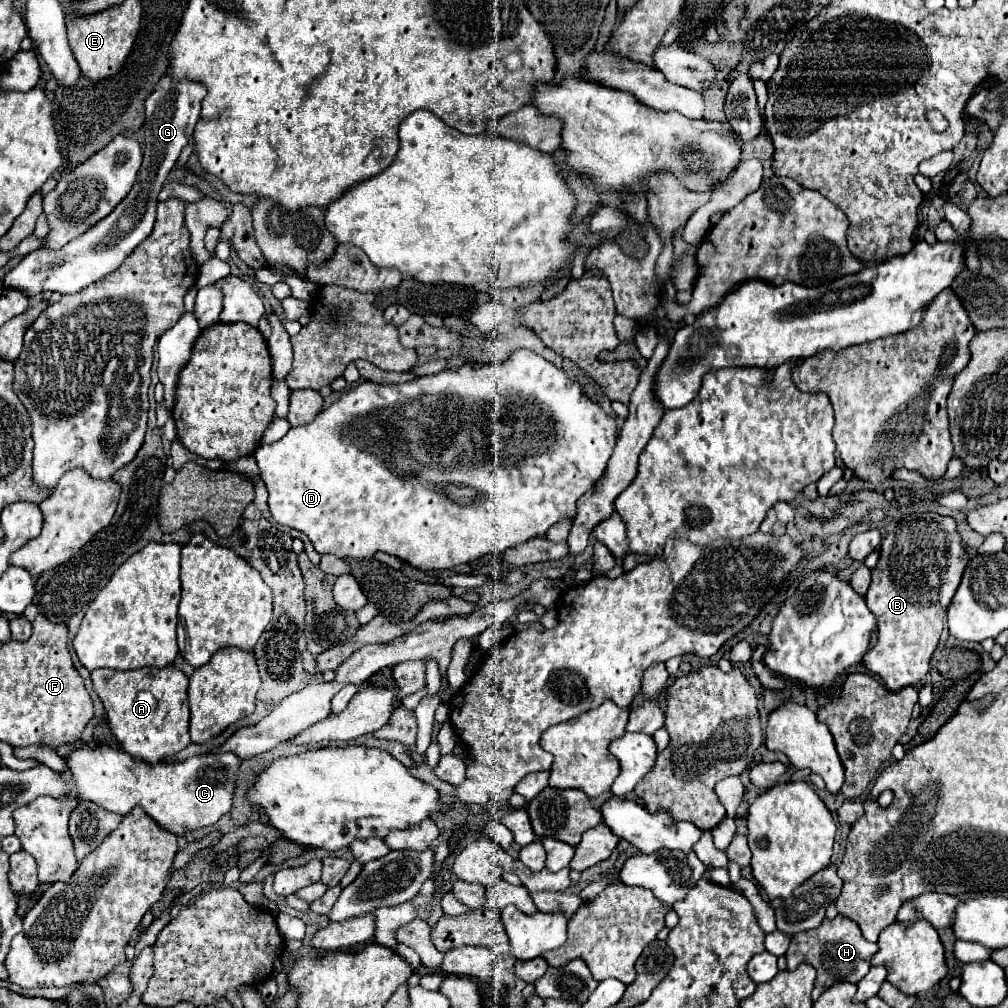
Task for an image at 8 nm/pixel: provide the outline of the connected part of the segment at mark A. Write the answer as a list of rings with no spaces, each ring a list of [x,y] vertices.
[[[174,665],[164,669],[148,667],[134,671],[94,669],[92,685],[106,709],[114,737],[134,759],[158,765],[190,745],[190,707],[186,695],[188,677]]]

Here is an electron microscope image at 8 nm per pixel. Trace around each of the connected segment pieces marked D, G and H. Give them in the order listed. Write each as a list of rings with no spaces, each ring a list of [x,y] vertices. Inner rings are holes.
[[[520,349],[512,353],[506,363],[482,365],[464,363],[456,369],[440,371],[430,377],[420,377],[410,383],[380,385],[374,381],[360,381],[354,389],[344,393],[328,409],[320,411],[312,423],[304,427],[292,427],[280,441],[262,445],[254,457],[260,461],[260,477],[268,489],[268,505],[272,517],[280,525],[288,525],[306,533],[318,553],[332,553],[336,557],[368,559],[376,551],[394,555],[416,569],[452,569],[470,559],[478,559],[490,553],[504,553],[510,547],[526,543],[532,537],[544,535],[550,525],[562,517],[574,517],[576,501],[582,497],[604,473],[604,467],[612,455],[618,431],[616,421],[580,393],[580,385],[566,377],[564,371],[536,355],[534,351]]]
[[[168,75],[160,79],[156,91],[146,99],[146,121],[144,121],[144,161],[136,175],[136,183],[132,191],[126,195],[124,203],[112,211],[106,219],[102,219],[88,233],[80,235],[72,243],[64,245],[62,251],[38,249],[28,253],[12,271],[4,277],[4,287],[24,289],[30,297],[44,291],[58,291],[62,295],[76,293],[82,287],[104,279],[112,271],[116,271],[122,261],[152,233],[156,219],[158,193],[166,183],[168,173],[176,165],[180,151],[188,145],[194,125],[200,117],[200,103],[206,95],[204,85],[198,83],[174,83]]]
[[[838,915],[834,919],[824,919],[818,927],[792,937],[792,943],[786,951],[786,959],[788,959],[788,971],[794,971],[800,963],[808,963],[816,969],[818,977],[812,991],[812,999],[816,1001],[826,989],[830,989],[840,981],[858,983],[870,971],[870,959],[876,951],[878,945],[866,941],[862,937],[860,927],[852,919]]]

